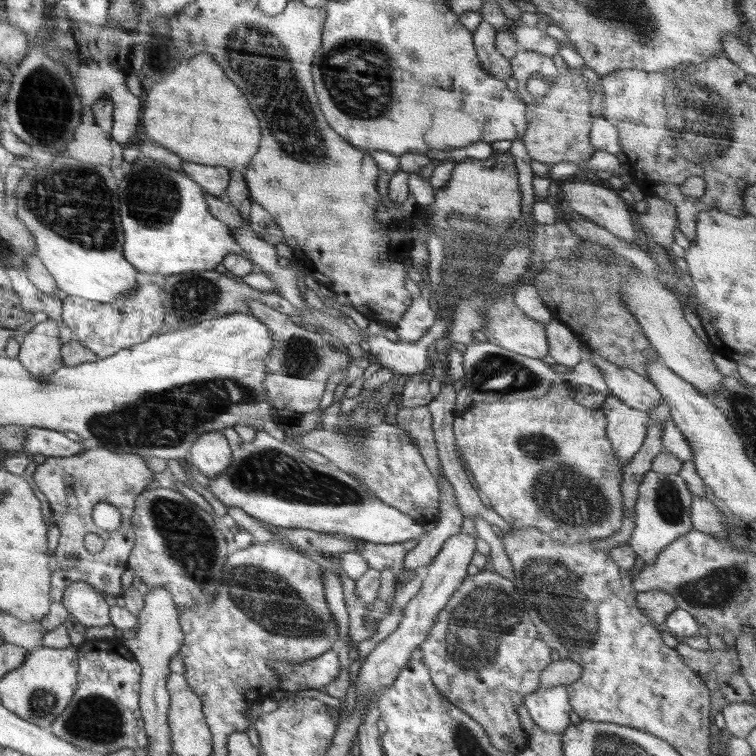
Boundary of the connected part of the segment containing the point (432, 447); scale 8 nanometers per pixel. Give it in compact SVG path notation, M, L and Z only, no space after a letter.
M427 406L412 409L403 408L398 409L396 414L393 417L396 420L396 426L410 435L412 444L420 453L438 484L442 466L434 440L434 430L432 430L433 417L430 415L429 409Z

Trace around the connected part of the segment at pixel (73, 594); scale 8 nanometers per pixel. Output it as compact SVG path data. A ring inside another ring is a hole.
M73 582L64 591L61 603L85 627L109 625L109 604L105 595L85 582Z

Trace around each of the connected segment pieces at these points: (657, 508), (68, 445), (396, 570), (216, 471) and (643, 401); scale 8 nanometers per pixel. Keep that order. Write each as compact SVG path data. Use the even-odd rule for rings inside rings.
M648 471L640 481L635 506L636 527L628 544L644 560L645 565L653 563L666 546L693 529L690 512L694 496L686 487L686 481L678 474Z
M30 427L24 434L20 452L30 456L44 454L46 457L69 457L88 449L84 440L78 443L66 438L63 433L43 427Z
M360 540L357 553L366 559L369 568L377 571L390 568L396 578L402 577L405 582L417 576L415 570L405 568L403 560L405 559L406 551L400 543L378 544Z
M219 431L205 433L190 448L191 461L206 477L218 476L232 462L232 450Z
M590 352L584 357L592 360L600 368L611 394L629 408L648 413L662 402L660 392L646 377L640 376L628 368L619 368L608 363L594 352Z

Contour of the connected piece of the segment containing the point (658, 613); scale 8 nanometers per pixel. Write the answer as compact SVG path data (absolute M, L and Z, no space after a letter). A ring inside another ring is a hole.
M649 590L636 595L636 606L650 622L662 628L667 616L677 609L676 601L663 590Z

